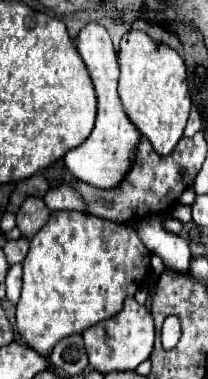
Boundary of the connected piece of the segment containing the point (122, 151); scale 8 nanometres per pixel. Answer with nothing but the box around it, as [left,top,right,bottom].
[64,23,140,189]

